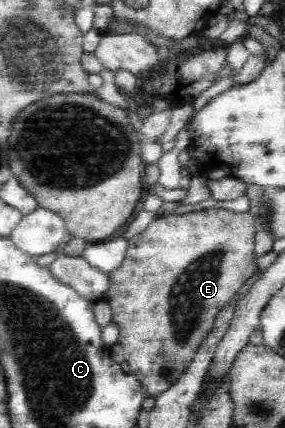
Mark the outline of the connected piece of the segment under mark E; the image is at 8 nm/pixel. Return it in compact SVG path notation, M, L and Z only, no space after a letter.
M208 206L208 209L205 210L192 210L191 213L172 214L155 219L144 229L142 234L129 241L122 264L109 272L112 286L108 288L105 300L110 305L110 308L112 308L112 322L120 328L120 335L117 342L123 348L125 359L131 368L130 373L141 383L144 394L155 398L157 394L171 387L181 374L184 374L185 368L189 366L200 343L210 330L212 330L218 311L242 288L242 284L255 274L258 269L257 261L254 260L256 234L255 218L252 213L236 214L231 210L222 208L222 206Z

